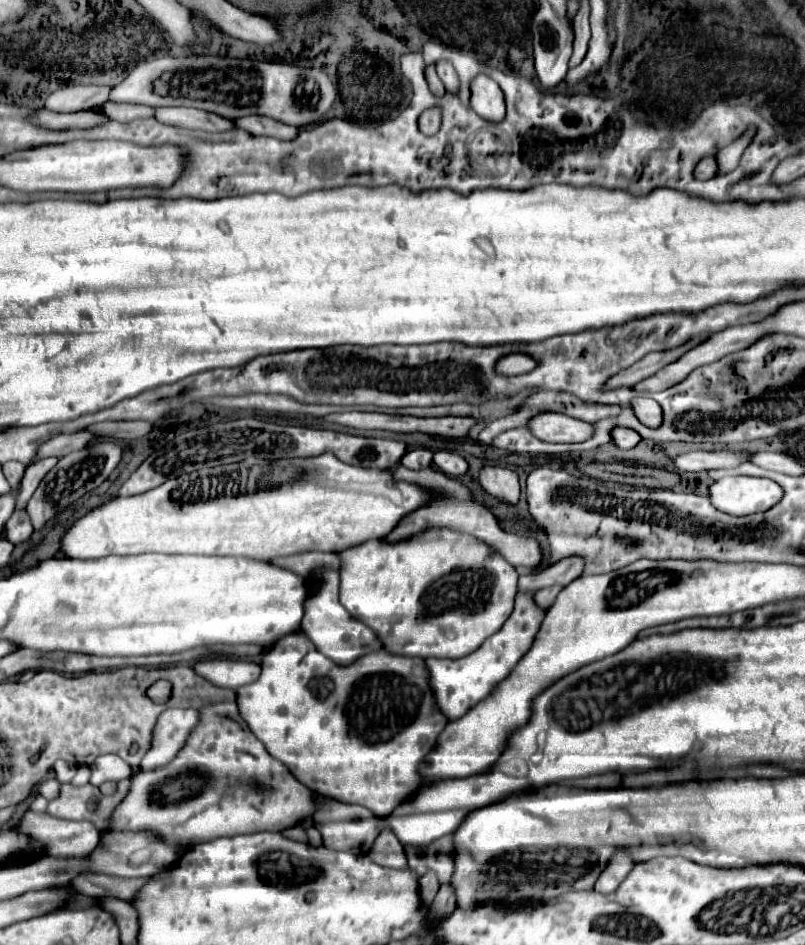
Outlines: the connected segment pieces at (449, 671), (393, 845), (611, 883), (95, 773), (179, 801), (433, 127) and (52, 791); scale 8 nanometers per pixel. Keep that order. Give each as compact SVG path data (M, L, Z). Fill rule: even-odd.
M518 592L512 616L476 652L458 660L442 660L442 658L426 660L426 666L430 670L430 686L434 690L440 712L448 720L454 720L464 716L478 702L486 700L496 688L496 684L500 684L502 678L506 678L512 672L512 668L516 668L516 664L522 660L528 648L532 648L532 642L542 626L544 616L546 616L546 608L540 608L536 604L534 592Z
M388 830L376 838L376 842L370 850L370 856L378 866L384 866L384 868L394 868L394 870L406 870L408 868L404 846Z
M616 852L606 866L606 870L600 874L594 890L600 894L610 894L618 888L618 884L628 876L628 872L634 868L630 856L626 852Z
M116 754L96 758L96 762L94 762L93 768L92 765L90 766L90 770L90 784L94 784L94 786L100 786L106 780L119 782L130 778L133 774L133 770L129 764Z
M208 702L198 710L198 724L170 764L164 764L158 770L138 770L132 776L126 798L114 808L108 820L108 830L144 830L162 836L166 844L192 846L212 842L222 836L256 834L262 830L284 832L304 818L314 816L316 810L316 794L308 786L302 786L302 782L294 778L294 774L280 760L272 758L264 750L264 744L240 718L236 702Z
M428 108L426 114L422 114L418 118L418 128L420 132L424 132L426 136L432 136L436 134L436 130L440 130L440 124L442 124L442 108Z
M50 777L38 785L38 791L48 800L52 800L58 797L60 786L61 785L56 778Z

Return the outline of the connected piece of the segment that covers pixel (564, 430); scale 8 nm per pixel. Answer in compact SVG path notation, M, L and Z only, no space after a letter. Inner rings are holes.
M556 412L532 416L526 428L544 442L584 442L592 436L592 424Z

